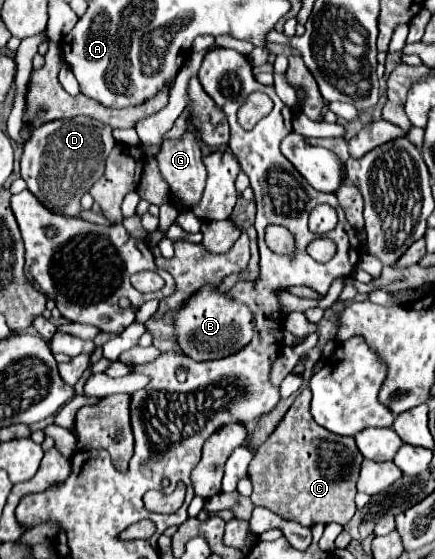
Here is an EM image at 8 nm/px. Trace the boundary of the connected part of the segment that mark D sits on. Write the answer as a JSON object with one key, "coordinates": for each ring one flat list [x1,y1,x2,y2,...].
{"coordinates":[[76,116,66,120,48,122,30,132,22,154,22,178,28,190,54,214,78,216,82,206,80,198,90,192,92,184,104,174,104,162,116,146,112,128,96,122,94,118]]}

